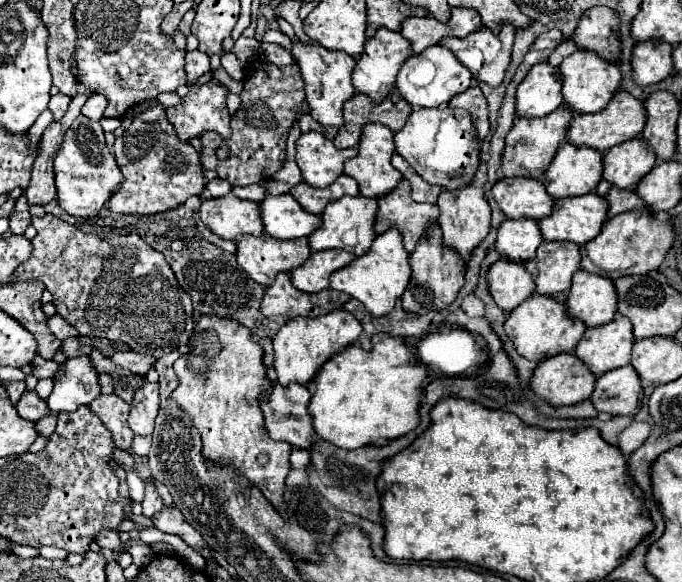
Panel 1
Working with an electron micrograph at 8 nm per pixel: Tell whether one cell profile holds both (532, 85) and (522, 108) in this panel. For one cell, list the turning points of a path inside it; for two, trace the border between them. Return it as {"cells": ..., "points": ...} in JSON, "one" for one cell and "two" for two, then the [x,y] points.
{"cells":"one","points":[[532,96]]}

